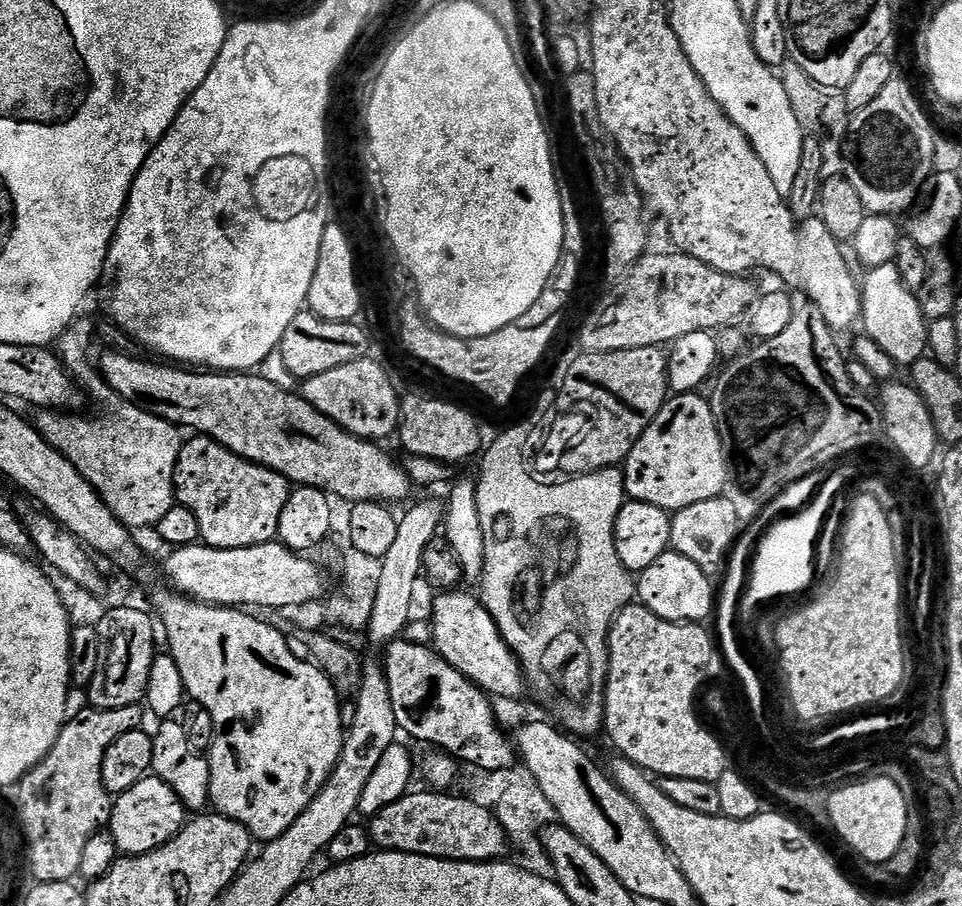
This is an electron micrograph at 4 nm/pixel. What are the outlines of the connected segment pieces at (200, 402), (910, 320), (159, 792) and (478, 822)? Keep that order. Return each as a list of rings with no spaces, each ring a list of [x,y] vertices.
[[[108,352],[99,357],[98,371],[105,382],[124,400],[140,405],[150,414],[175,424],[181,429],[193,428],[193,433],[209,436],[244,460],[252,460],[263,468],[282,474],[293,485],[320,488],[323,492],[350,499],[354,504],[363,500],[393,502],[404,500],[414,489],[414,481],[403,467],[400,468],[383,452],[379,443],[361,440],[352,432],[339,428],[330,418],[323,416],[314,406],[304,401],[295,391],[280,389],[259,374],[225,374],[215,370],[189,370],[168,362],[151,364],[124,352]]]
[[[895,262],[886,266],[867,269],[863,273],[860,290],[860,320],[862,325],[864,324],[863,335],[869,336],[874,342],[878,342],[878,346],[882,346],[882,350],[886,350],[886,354],[890,354],[890,358],[894,358],[894,362],[898,366],[911,366],[914,362],[925,359],[928,352],[928,326],[930,321],[922,314],[919,295],[911,292],[906,286],[906,282],[902,282],[902,274]]]
[[[149,774],[142,782],[138,782],[138,786],[130,786],[130,790],[115,797],[110,831],[117,853],[124,856],[141,856],[173,840],[182,831],[185,823],[186,809],[178,794],[174,794],[171,786],[162,782],[156,775]]]
[[[427,790],[428,792],[409,791],[408,795],[390,802],[370,820],[370,840],[377,849],[385,852],[405,852],[415,856],[429,856],[439,860],[498,860],[503,861],[508,852],[510,837],[504,830],[501,817],[491,808],[478,806],[467,795],[448,796],[444,790]]]

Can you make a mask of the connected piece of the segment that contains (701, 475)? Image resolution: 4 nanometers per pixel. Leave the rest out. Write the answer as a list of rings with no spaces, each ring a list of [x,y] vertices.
[[[695,391],[665,400],[662,410],[630,450],[622,471],[624,490],[631,499],[658,506],[669,514],[721,495],[728,476],[730,480],[730,458],[724,453],[711,403]]]

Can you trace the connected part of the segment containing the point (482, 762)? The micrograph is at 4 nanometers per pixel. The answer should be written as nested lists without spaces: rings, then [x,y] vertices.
[[[405,638],[393,640],[385,647],[382,667],[387,684],[390,686],[390,698],[394,707],[397,727],[420,742],[432,744],[431,747],[445,751],[459,763],[466,762],[476,766],[481,773],[497,772],[517,767],[518,753],[515,743],[500,729],[496,721],[496,712],[492,709],[493,701],[481,691],[472,680],[466,678],[456,667],[448,662],[433,647],[411,643]]]

